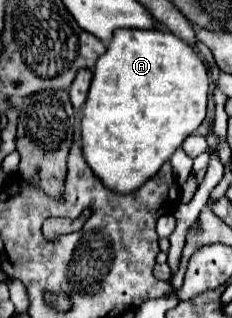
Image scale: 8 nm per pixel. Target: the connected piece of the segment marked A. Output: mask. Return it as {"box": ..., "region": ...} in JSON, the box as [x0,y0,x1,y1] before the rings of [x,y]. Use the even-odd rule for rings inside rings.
{"box":[71,28,209,192],"region":[[[161,28],[115,30],[105,54],[97,60],[95,72],[91,74],[91,70],[83,68],[77,72],[71,84],[71,102],[74,109],[83,115],[83,156],[95,176],[115,192],[131,192],[131,188],[139,188],[139,184],[145,184],[145,180],[149,180],[173,156],[183,140],[199,128],[207,110],[207,92],[209,70],[199,54],[179,36]]]}

